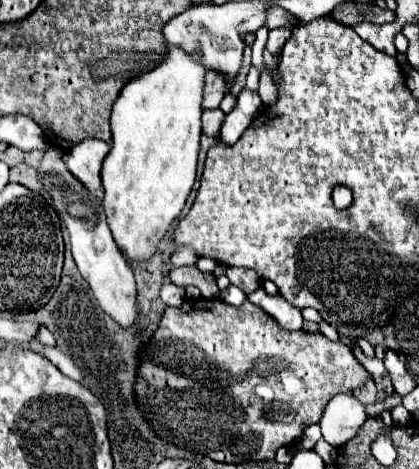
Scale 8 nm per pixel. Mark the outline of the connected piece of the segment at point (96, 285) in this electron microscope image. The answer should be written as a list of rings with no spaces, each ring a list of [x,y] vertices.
[[[53,147],[45,149],[45,155],[37,167],[37,173],[39,173],[43,189],[51,195],[51,205],[55,207],[57,215],[61,217],[61,221],[65,223],[65,227],[69,231],[73,259],[81,271],[81,275],[89,283],[97,303],[121,327],[131,327],[137,317],[135,279],[127,265],[125,255],[119,251],[119,247],[113,241],[113,235],[107,227],[101,199],[91,195],[91,191],[87,191],[83,187],[83,183],[79,183],[79,179],[73,179],[75,175],[71,175],[71,171],[67,171],[67,165],[63,163],[63,155]]]

